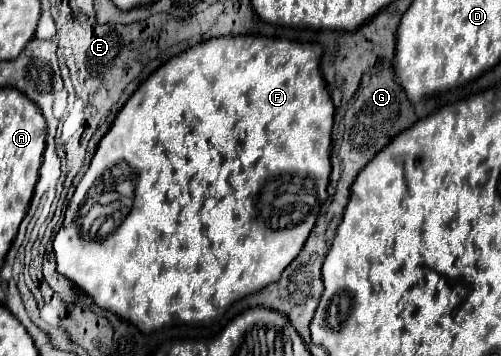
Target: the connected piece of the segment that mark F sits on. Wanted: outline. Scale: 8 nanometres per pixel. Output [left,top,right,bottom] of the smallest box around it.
[54,34,334,332]

